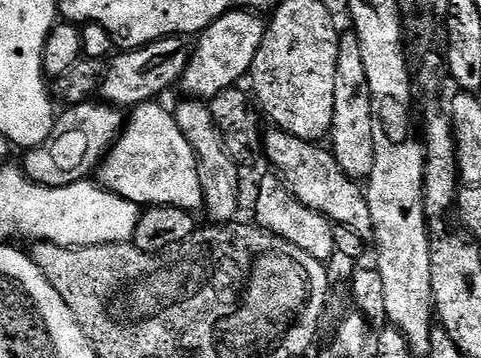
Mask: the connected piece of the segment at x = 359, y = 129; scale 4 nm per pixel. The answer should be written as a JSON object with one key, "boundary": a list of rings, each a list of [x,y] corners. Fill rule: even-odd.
{"boundary":[[[342,33],[338,37],[336,85],[332,88],[332,101],[328,150],[349,179],[365,181],[370,178],[372,165],[376,162],[376,145],[372,141],[372,93],[368,93],[368,76],[364,70],[360,41],[352,33]]]}

